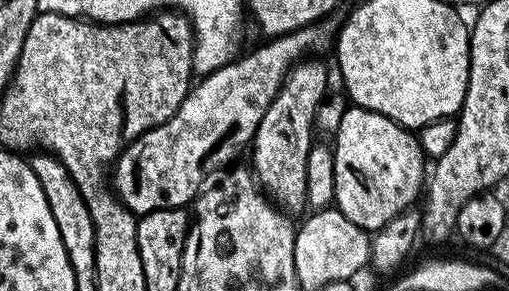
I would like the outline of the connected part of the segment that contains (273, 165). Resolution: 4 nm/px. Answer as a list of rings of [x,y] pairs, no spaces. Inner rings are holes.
[[[304,59],[288,71],[283,90],[276,95],[273,103],[269,103],[269,111],[265,111],[265,119],[261,119],[249,149],[249,165],[256,181],[280,209],[291,215],[302,214],[307,205],[305,167],[313,144],[311,128],[315,125],[319,104],[327,93],[327,69],[319,61],[322,60]]]

